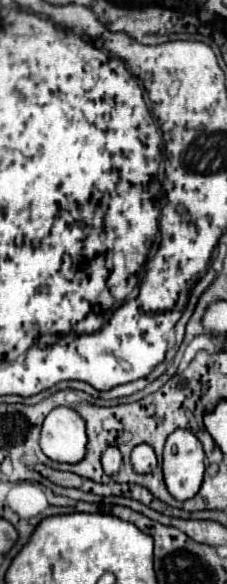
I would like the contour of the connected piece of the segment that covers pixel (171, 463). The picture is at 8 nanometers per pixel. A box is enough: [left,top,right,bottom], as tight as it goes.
[164,428,204,500]

